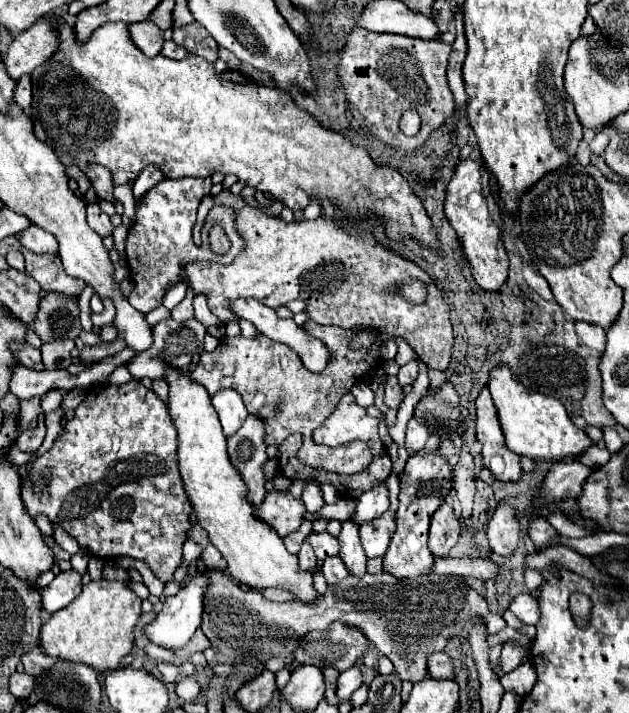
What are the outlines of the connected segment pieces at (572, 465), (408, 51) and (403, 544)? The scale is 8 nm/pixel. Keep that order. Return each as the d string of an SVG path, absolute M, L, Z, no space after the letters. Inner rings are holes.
M578 460L554 464L544 478L544 488L542 488L544 500L542 500L542 504L548 504L552 500L560 500L566 496L578 496L582 492L586 478L590 476L590 472L592 470Z
M354 28L340 52L336 74L348 102L360 112L374 136L392 148L414 152L424 146L430 132L448 120L456 108L446 80L448 56L450 44L440 38L422 40L402 34L378 34L364 28ZM410 108L418 108L422 118L422 130L412 138L402 134L398 128L402 112Z
M440 448L420 450L408 458L406 468L404 468L404 478L400 482L400 496L398 496L400 500L400 508L396 512L398 530L394 532L388 552L384 556L386 572L400 576L400 578L412 578L412 576L430 572L434 564L434 556L428 550L428 524L436 508L450 494L452 480L454 480L454 466L440 452Z

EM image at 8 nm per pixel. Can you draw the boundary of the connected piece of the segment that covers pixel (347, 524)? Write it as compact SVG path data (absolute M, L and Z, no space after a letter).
M352 520L342 522L342 530L340 530L340 536L338 536L338 540L340 540L340 558L348 566L350 574L364 576L368 558L364 554L358 530L360 530L360 524L356 524Z

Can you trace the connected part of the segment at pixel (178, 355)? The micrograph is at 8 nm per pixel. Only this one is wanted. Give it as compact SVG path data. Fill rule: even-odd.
M166 318L162 322L158 322L152 328L152 336L154 336L154 344L152 348L146 352L146 356L136 356L134 360L128 362L128 370L134 378L152 378L158 380L164 374L164 364L170 364L174 368L184 368L188 366L194 356L204 352L204 336L206 336L206 328L196 320L196 318L188 318L184 322L176 322L174 318Z

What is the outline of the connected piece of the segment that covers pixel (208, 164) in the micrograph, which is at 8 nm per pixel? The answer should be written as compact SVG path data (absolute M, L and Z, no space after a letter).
M56 18L54 20L54 30L58 34L58 40L60 40L60 46L58 50L40 66L36 68L36 72L32 72L32 110L30 110L30 118L34 122L34 134L38 140L42 140L44 144L52 146L54 152L58 152L62 164L74 164L78 168L82 168L88 160L90 162L98 162L102 166L106 166L110 172L112 172L112 178L114 178L114 186L120 186L120 184L128 184L132 180L136 180L136 176L142 172L142 168L146 168L148 164L156 164L158 168L162 168L164 176L166 178L184 178L184 176L210 176L214 172L220 172L220 174L236 174L244 184L248 186L254 186L256 190L260 192L270 192L274 200L282 200L288 208L292 210L298 210L298 208L306 208L306 204L310 202L312 196L316 196L320 202L324 198L330 198L332 202L340 202L344 206L344 210L348 212L350 218L356 218L356 216L364 216L368 212L374 212L378 214L384 222L386 222L386 234L390 240L402 240L404 236L412 236L416 240L420 240L422 244L430 246L430 248L438 248L438 242L436 242L436 232L432 230L432 224L424 212L424 206L420 204L418 196L414 196L412 188L408 186L408 182L392 168L382 168L382 166L376 166L368 152L358 148L358 146L352 146L348 140L344 140L340 134L336 132L330 132L326 128L320 126L320 122L310 116L308 112L300 110L290 96L286 96L284 90L280 88L266 88L258 82L254 82L252 78L248 78L246 74L238 72L238 70L230 70L230 76L226 74L216 74L214 66L208 64L206 60L200 60L200 56L192 56L188 54L184 60L170 60L162 54L158 54L156 58L148 58L144 56L144 52L140 52L140 48L132 42L130 38L130 32L128 32L128 24L124 22L114 22L114 24L104 24L100 26L88 42L78 42L76 40L76 32L74 32L74 26L70 26L64 18Z

